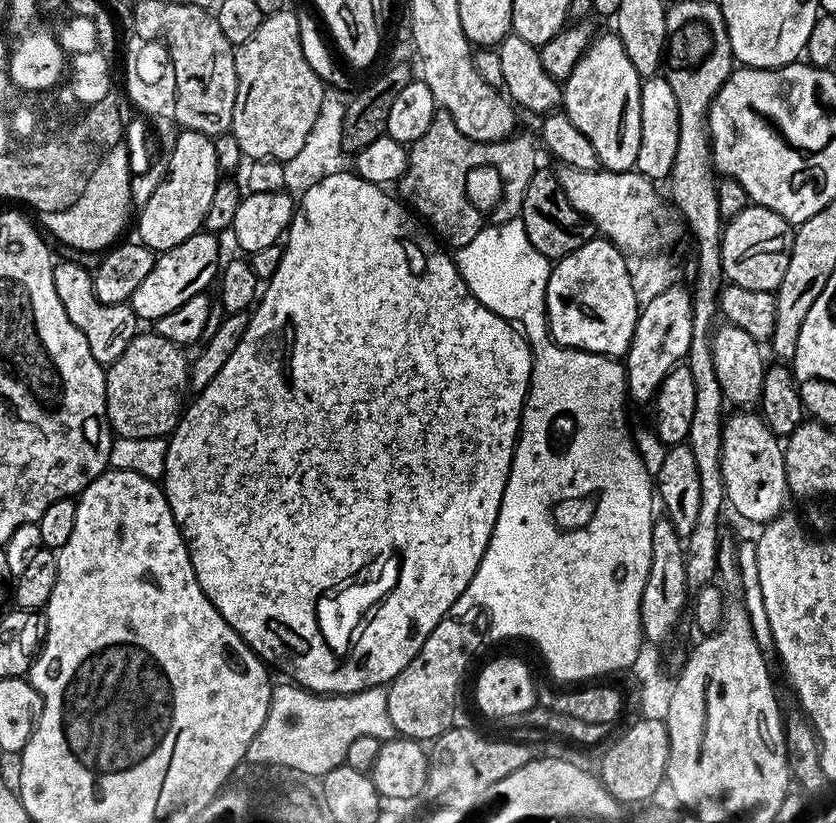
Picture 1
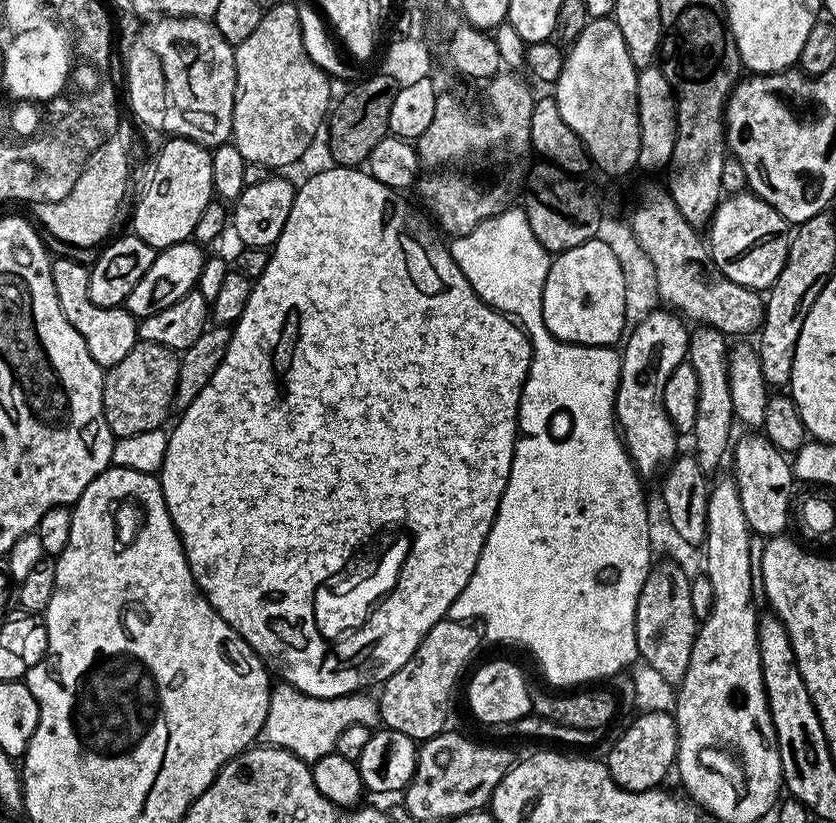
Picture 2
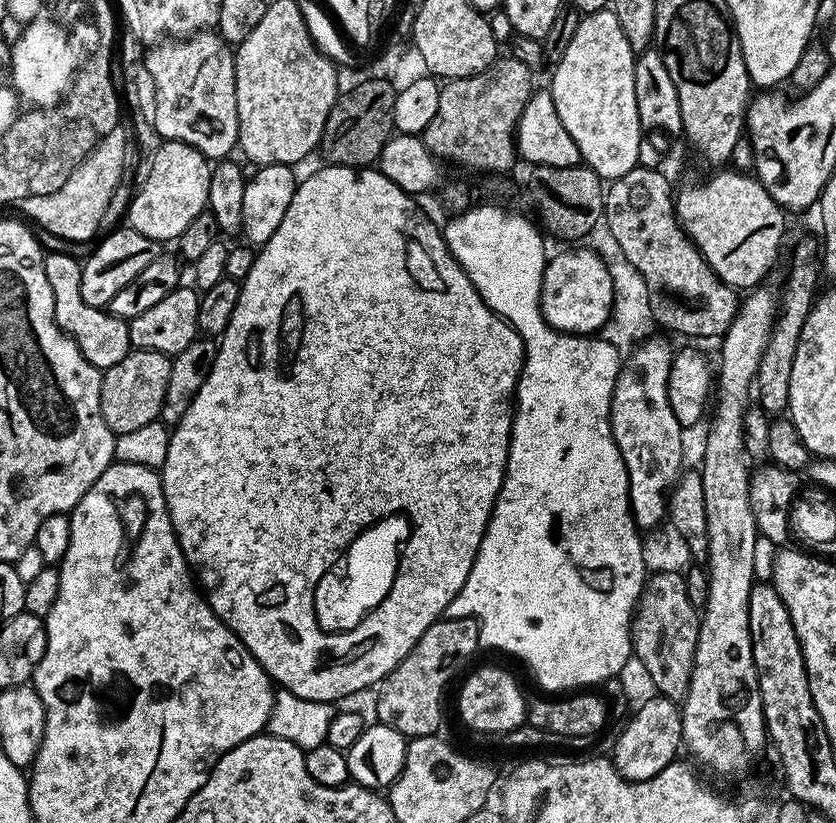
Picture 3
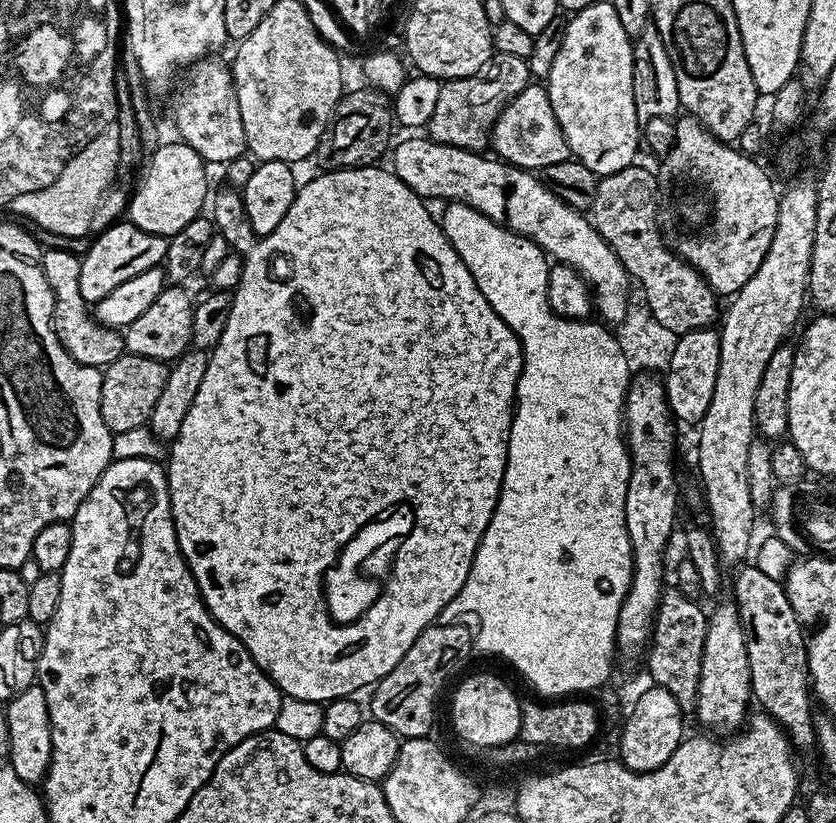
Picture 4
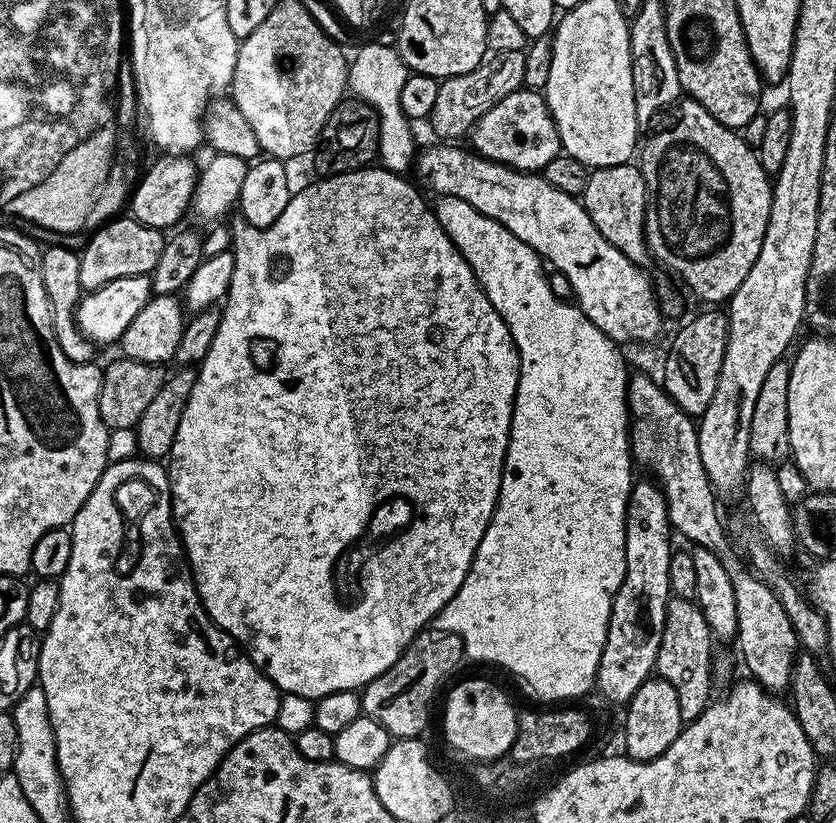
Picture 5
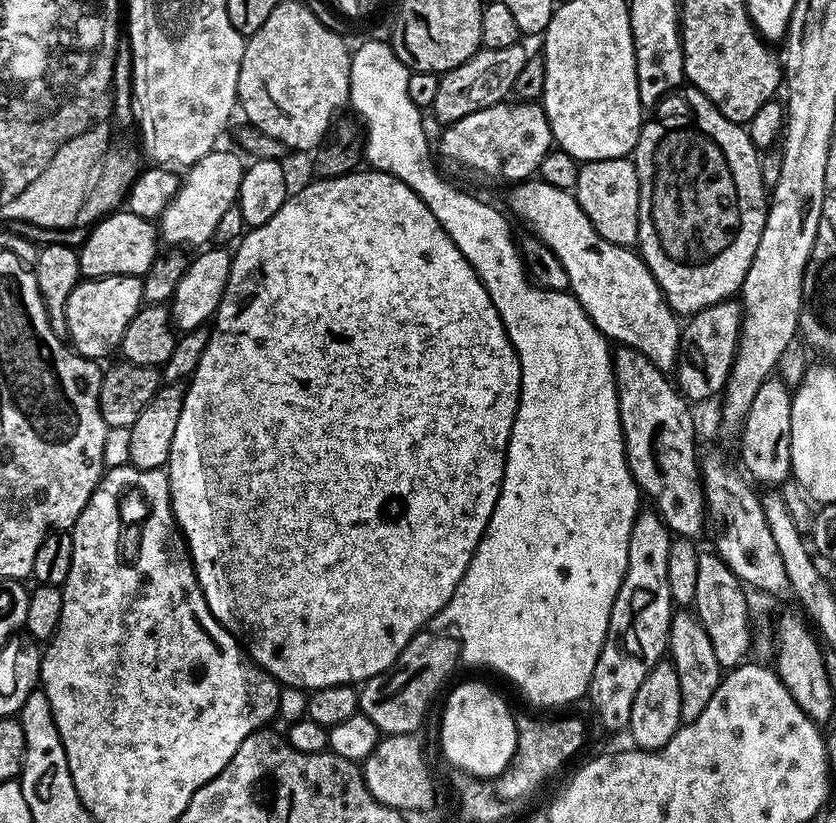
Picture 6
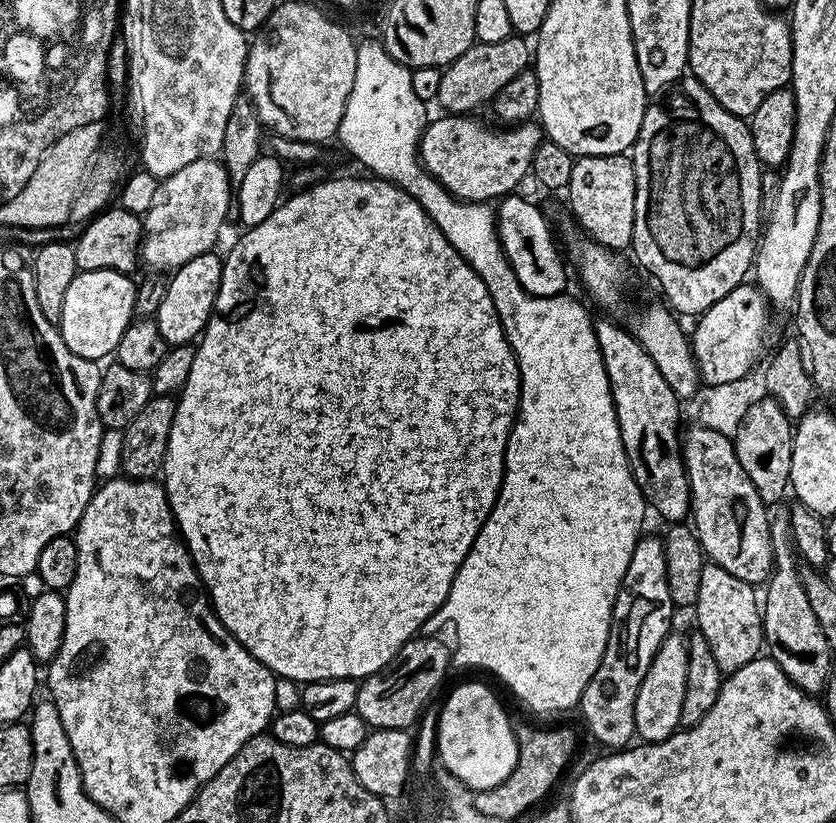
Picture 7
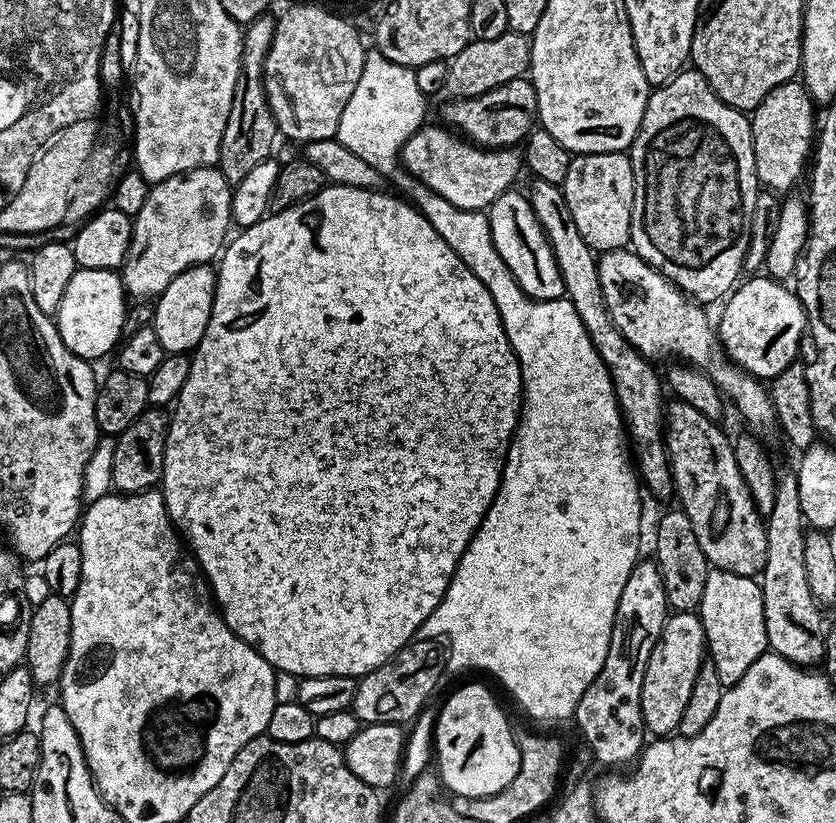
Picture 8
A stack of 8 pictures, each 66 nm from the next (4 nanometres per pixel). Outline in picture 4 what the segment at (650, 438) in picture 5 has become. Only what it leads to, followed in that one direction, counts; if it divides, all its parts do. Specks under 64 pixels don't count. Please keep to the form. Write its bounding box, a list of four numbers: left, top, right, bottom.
[732,564,816,749]

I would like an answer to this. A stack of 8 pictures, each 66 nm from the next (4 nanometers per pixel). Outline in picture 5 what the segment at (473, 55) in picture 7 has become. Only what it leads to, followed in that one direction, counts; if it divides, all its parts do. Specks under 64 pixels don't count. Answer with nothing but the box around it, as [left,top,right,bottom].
[430,52,525,142]

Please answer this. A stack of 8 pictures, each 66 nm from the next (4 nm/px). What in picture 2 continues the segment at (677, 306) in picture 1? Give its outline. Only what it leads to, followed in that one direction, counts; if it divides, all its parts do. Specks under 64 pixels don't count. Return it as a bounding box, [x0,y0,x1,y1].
[616,310,689,478]

